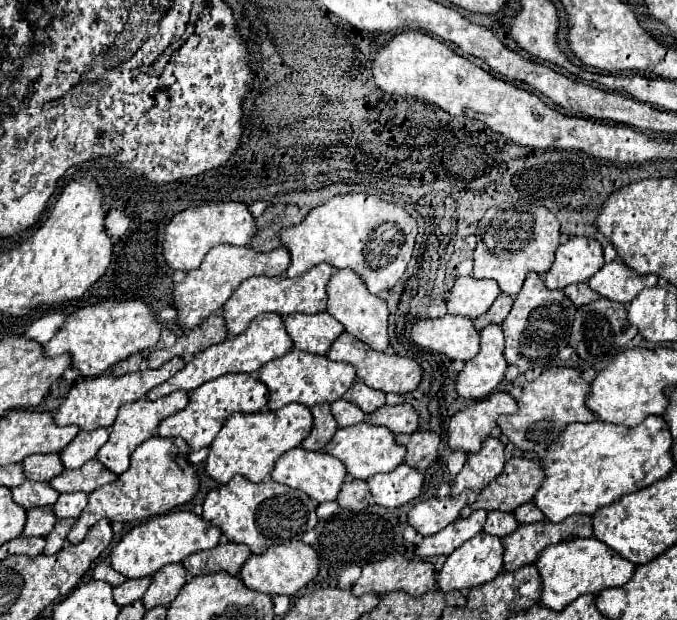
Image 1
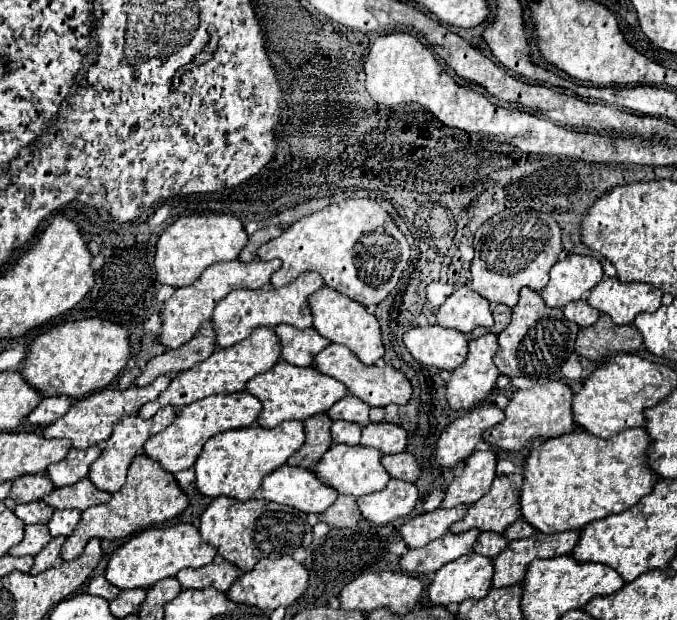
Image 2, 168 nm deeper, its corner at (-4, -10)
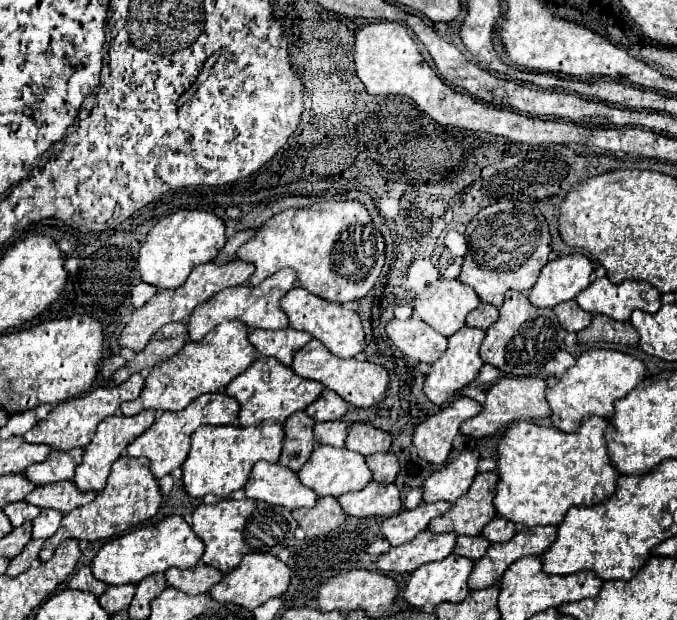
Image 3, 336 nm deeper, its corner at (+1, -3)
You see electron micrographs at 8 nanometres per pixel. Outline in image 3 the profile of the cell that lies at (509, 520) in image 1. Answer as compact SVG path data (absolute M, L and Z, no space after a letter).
M458 536L458 542L454 546L454 554L466 556L470 560L478 560L488 550L490 542L484 540L484 536Z

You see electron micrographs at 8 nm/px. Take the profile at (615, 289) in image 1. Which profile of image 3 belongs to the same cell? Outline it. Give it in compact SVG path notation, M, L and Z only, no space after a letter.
M608 276L596 278L586 290L576 296L576 302L582 310L594 314L606 314L612 320L626 322L630 314L640 308L644 312L658 312L660 292L646 282L626 280L612 284Z

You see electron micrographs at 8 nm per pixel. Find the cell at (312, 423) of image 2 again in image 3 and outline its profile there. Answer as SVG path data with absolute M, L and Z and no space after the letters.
M304 410L294 412L286 422L284 422L284 430L286 430L286 440L284 440L284 448L282 448L282 456L280 456L280 464L288 466L290 470L298 472L302 468L302 464L310 458L312 450L314 450L314 420L306 416Z

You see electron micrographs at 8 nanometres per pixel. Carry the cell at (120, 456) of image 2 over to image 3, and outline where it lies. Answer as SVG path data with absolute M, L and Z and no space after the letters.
M142 410L138 412L136 416L124 416L124 414L116 414L116 416L110 416L110 418L104 418L100 424L98 424L98 432L96 436L92 438L92 442L84 448L84 458L80 462L80 466L76 468L76 476L74 476L74 484L80 488L80 490L94 490L94 492L100 492L106 484L106 478L108 478L108 472L110 472L110 466L124 454L124 450L128 448L128 444L132 444L142 432L146 432L156 420L156 410Z

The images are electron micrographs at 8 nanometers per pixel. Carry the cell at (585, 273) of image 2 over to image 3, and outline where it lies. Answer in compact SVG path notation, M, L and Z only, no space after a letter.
M566 254L548 262L528 292L528 300L538 308L554 308L560 302L574 300L588 284L594 266L584 254Z

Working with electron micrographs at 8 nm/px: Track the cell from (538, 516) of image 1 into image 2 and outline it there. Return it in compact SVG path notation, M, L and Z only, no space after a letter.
M517 519L513 525L509 525L505 531L503 531L503 537L507 539L507 541L515 541L515 539L525 539L525 537L529 537L529 535L533 535L535 533L535 529L529 525L529 523L525 523L523 519Z

